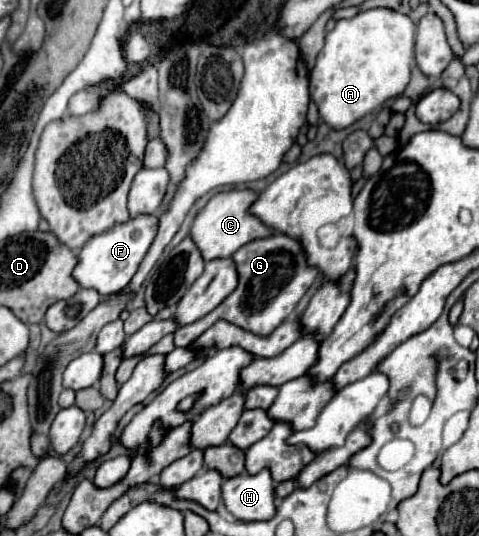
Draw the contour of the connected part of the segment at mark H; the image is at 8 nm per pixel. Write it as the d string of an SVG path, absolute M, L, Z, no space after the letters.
M267 468L257 474L243 472L223 482L223 502L239 520L271 520L277 512L275 500L275 484Z

